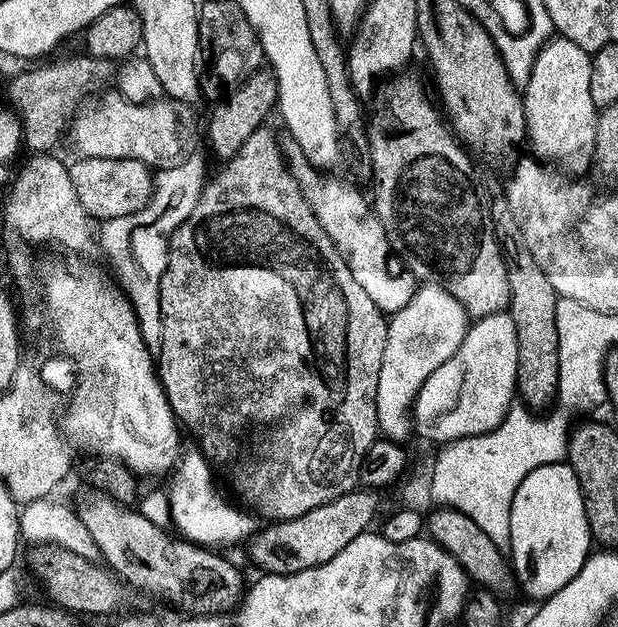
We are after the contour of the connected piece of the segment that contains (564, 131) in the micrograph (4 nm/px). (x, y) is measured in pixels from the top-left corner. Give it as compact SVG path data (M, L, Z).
M560 36L544 45L547 46L534 54L532 74L521 96L527 120L526 140L529 143L531 140L536 158L551 163L549 161L563 161L593 145L597 110L593 95L589 95L592 54Z

